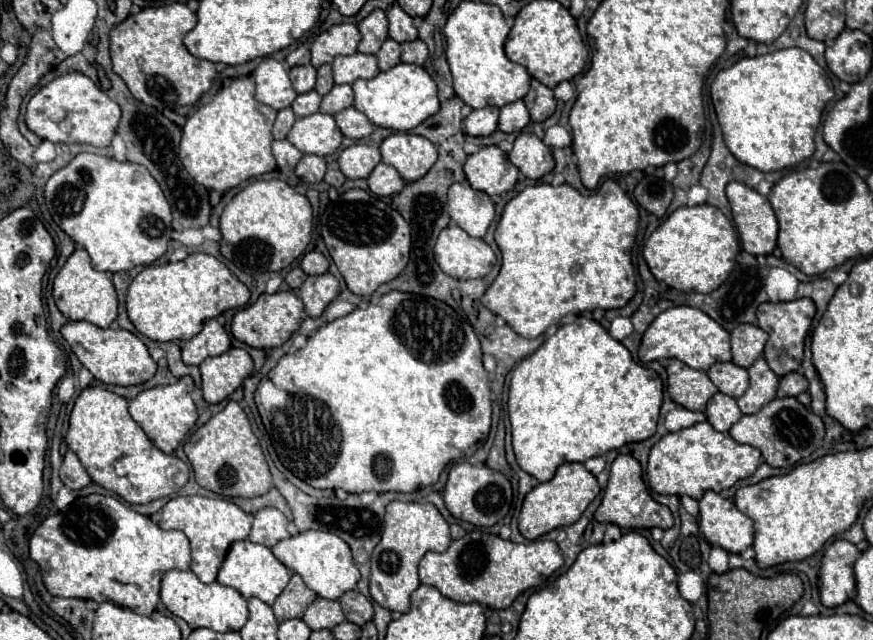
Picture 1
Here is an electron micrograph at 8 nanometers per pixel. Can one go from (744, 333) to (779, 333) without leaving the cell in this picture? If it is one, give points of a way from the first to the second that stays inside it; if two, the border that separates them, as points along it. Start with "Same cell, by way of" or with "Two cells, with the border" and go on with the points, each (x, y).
Two cells, with the border (757, 324), (769, 335), (768, 342), (765, 344), (763, 350), (763, 356)

